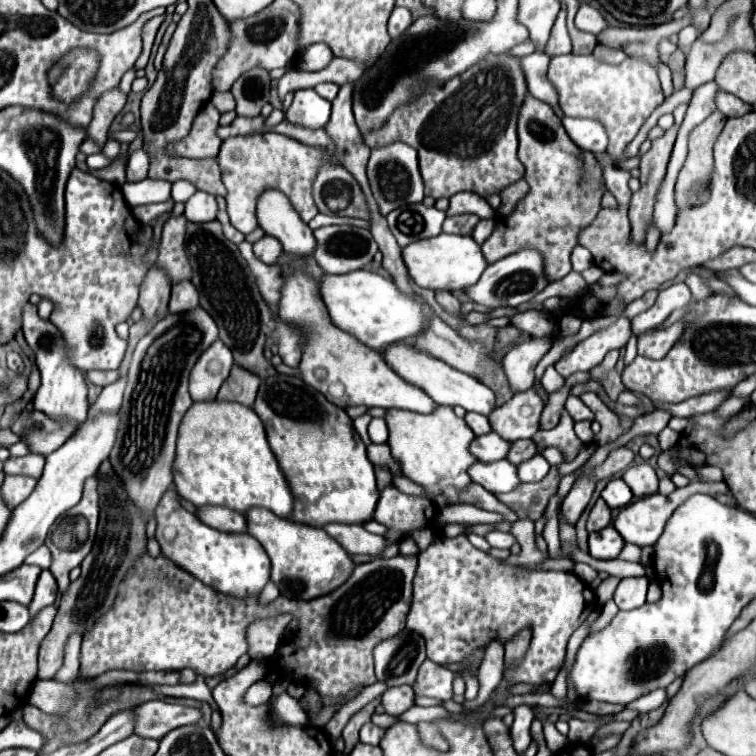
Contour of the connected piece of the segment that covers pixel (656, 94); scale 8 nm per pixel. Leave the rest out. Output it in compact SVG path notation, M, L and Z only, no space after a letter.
M591 54L553 56L547 76L557 88L559 104L565 116L595 118L607 128L607 152L617 158L617 164L623 162L623 150L637 136L643 122L665 100L657 70L637 58L625 58L619 66L611 66L595 60Z

